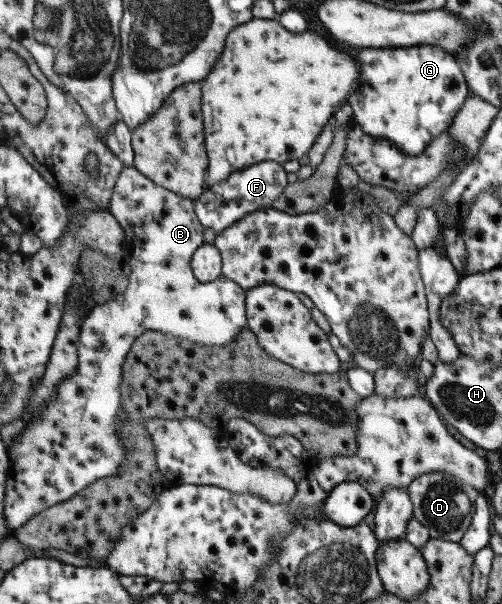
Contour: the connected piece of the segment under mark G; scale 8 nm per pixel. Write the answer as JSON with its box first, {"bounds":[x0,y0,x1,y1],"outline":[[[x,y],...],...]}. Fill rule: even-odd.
{"bounds":[347,44,469,155],"outline":[[[417,44],[407,47],[362,48],[356,58],[359,63],[359,87],[351,91],[347,103],[351,107],[352,121],[374,140],[393,143],[405,155],[419,155],[437,135],[446,131],[453,116],[469,95],[466,81],[453,55],[439,46]]]}

